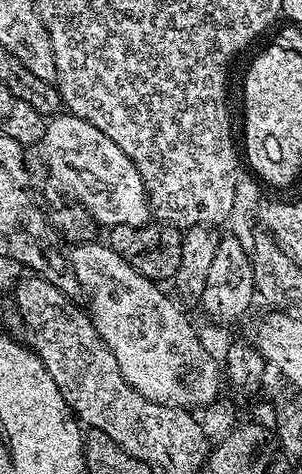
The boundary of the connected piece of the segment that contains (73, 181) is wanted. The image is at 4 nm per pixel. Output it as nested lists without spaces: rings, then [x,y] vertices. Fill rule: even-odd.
[[[58,113],[46,122],[39,147],[40,150],[45,150],[45,163],[49,166],[50,173],[57,178],[56,186],[63,189],[66,196],[81,203],[83,209],[87,209],[87,213],[91,213],[91,217],[102,228],[108,229],[119,225],[143,227],[150,222],[149,195],[145,191],[143,177],[139,177],[139,169],[135,169],[131,157],[127,157],[127,153],[123,153],[123,149],[119,149],[119,145],[115,145],[115,141],[111,141],[107,133],[99,133],[95,125],[79,117]]]

